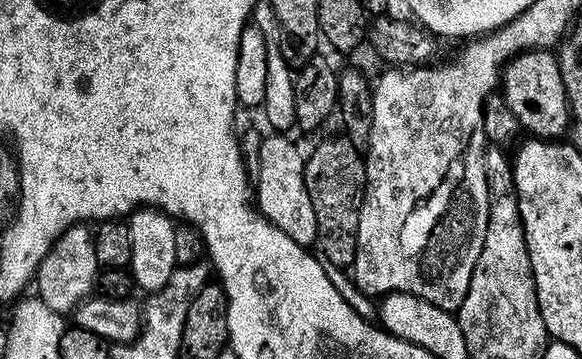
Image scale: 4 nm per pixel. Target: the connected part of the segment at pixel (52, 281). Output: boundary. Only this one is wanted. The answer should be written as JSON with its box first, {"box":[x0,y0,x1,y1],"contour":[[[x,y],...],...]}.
{"box":[34,225,100,314],"contour":[[[70,225],[55,241],[36,269],[34,289],[36,285],[37,290],[35,289],[35,292],[40,300],[46,303],[46,307],[50,307],[58,314],[71,314],[76,306],[93,292],[92,284],[95,283],[100,268],[94,253],[92,238],[93,234],[87,226]]]}

